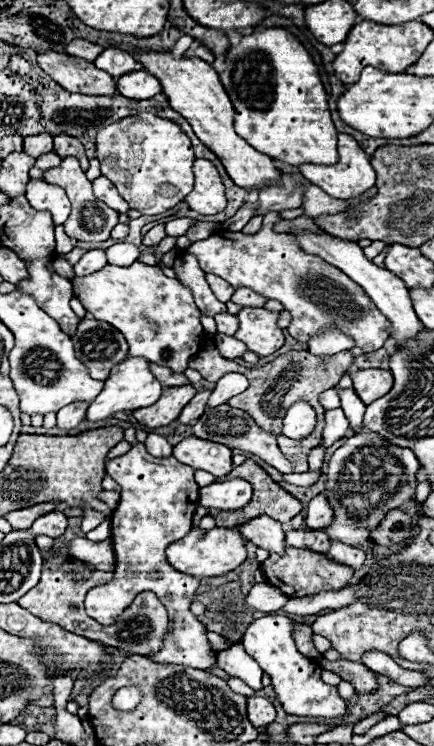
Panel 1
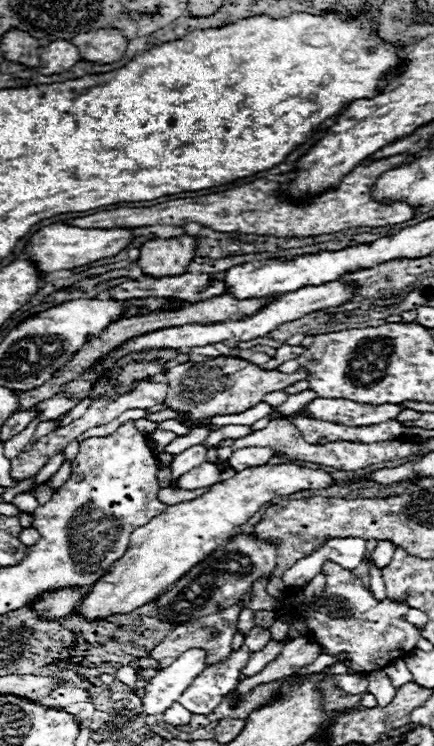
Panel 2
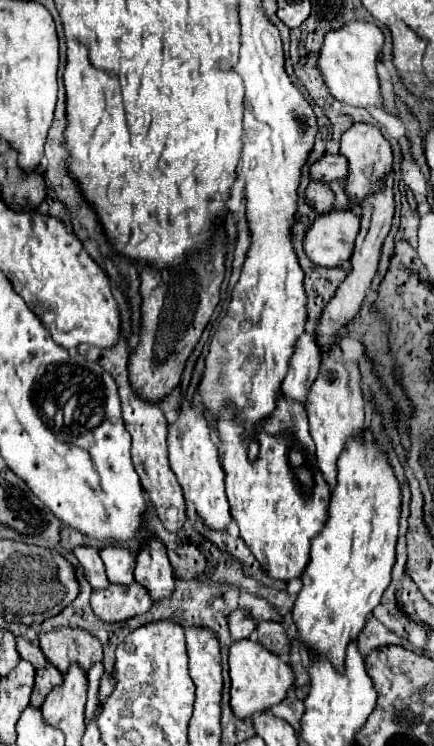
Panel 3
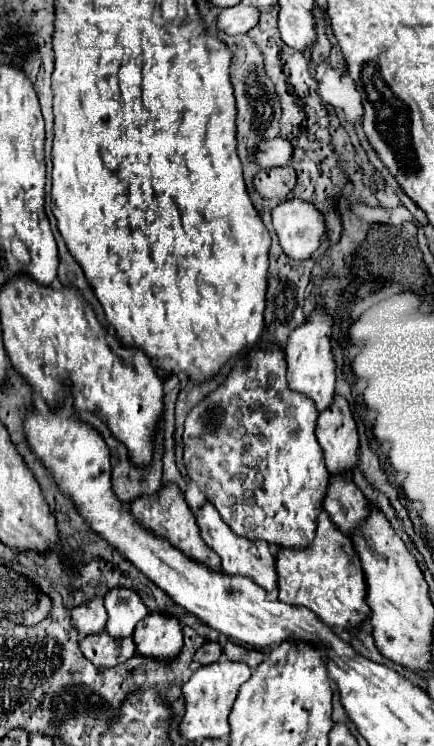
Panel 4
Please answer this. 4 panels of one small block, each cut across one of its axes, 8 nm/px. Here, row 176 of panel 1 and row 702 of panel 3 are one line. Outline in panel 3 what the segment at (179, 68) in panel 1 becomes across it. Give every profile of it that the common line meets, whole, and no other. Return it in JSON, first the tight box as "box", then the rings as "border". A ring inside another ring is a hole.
{"box":[228,638,296,720],"border":[[[252,638],[238,640],[230,646],[228,664],[230,664],[230,680],[232,680],[230,706],[234,714],[244,720],[252,718],[256,712],[268,710],[272,704],[282,702],[296,680],[294,670],[288,662],[284,662],[278,654],[264,650],[264,646]]]}

